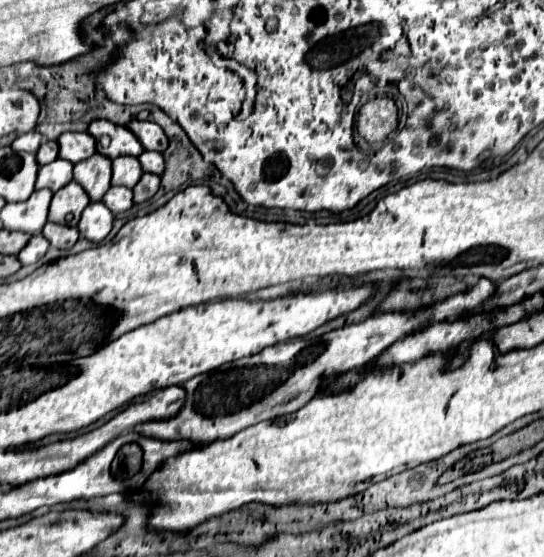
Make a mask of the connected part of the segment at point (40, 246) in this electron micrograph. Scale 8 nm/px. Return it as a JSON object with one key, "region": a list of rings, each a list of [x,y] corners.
{"region":[[[34,235],[32,241],[18,253],[22,265],[32,265],[36,263],[40,257],[44,257],[44,253],[48,251],[48,241],[44,239],[44,235]]]}

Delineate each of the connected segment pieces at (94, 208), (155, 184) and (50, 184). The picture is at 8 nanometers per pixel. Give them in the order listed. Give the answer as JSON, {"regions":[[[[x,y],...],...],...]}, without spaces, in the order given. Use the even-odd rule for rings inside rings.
{"regions":[[[[102,201],[90,203],[82,213],[82,219],[78,223],[78,231],[88,241],[100,243],[110,233],[112,221],[114,221],[114,215],[106,209],[106,205]]],[[[144,173],[144,177],[134,187],[134,203],[142,203],[142,201],[152,199],[156,195],[158,187],[160,187],[160,177]]],[[[56,159],[44,167],[40,167],[38,171],[38,179],[36,179],[36,189],[52,189],[58,191],[64,185],[68,185],[72,181],[72,163],[64,161],[64,159]]]]}

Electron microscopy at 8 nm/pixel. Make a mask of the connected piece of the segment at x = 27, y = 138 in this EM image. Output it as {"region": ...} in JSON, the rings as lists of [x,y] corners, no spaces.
{"region":[[[32,129],[32,131],[28,131],[28,133],[18,135],[18,137],[14,139],[14,143],[12,143],[12,149],[36,153],[38,147],[40,147],[40,143],[42,143],[42,135],[40,135],[36,129]]]}

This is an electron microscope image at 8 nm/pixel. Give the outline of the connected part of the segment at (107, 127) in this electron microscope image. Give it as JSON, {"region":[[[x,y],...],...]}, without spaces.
{"region":[[[100,119],[100,121],[90,123],[88,133],[96,139],[98,153],[110,159],[116,159],[122,155],[140,157],[140,153],[144,153],[144,147],[136,139],[136,135],[122,125],[114,125],[110,121]]]}

